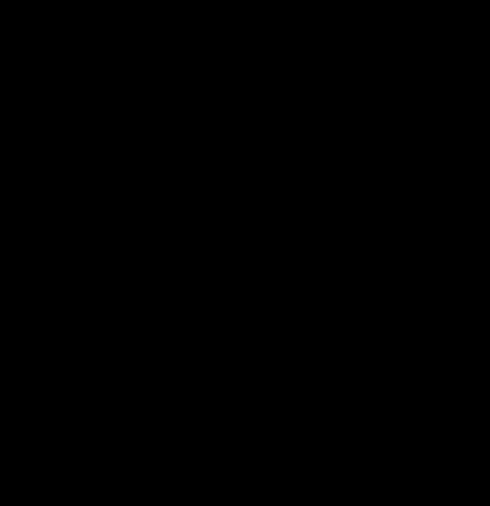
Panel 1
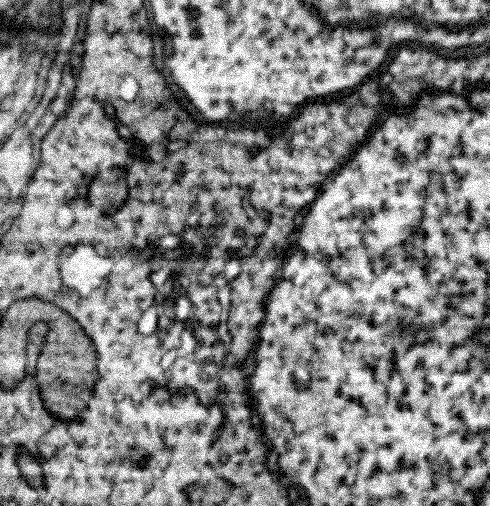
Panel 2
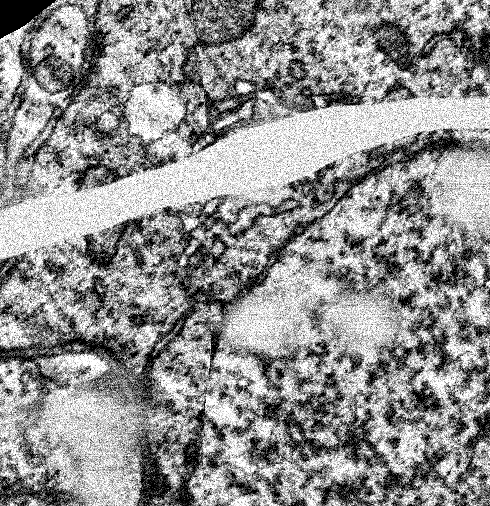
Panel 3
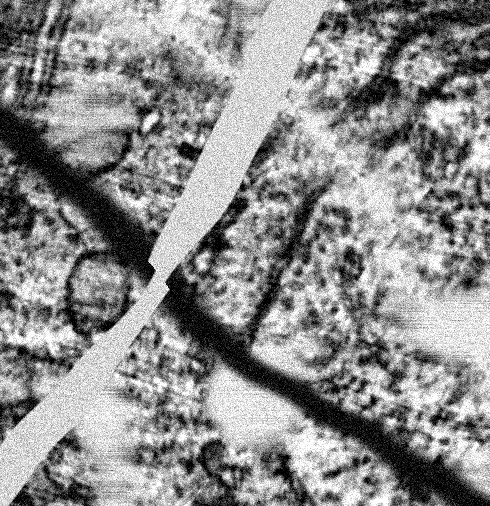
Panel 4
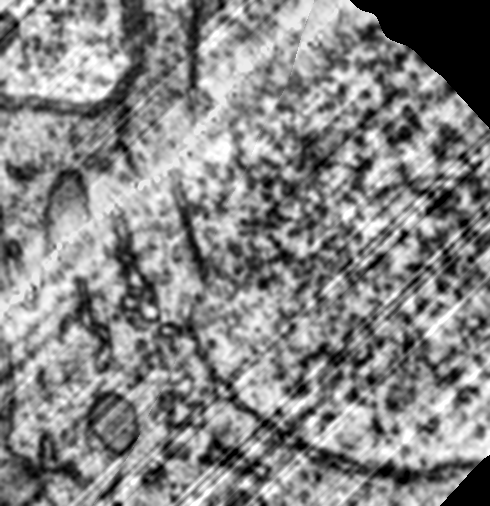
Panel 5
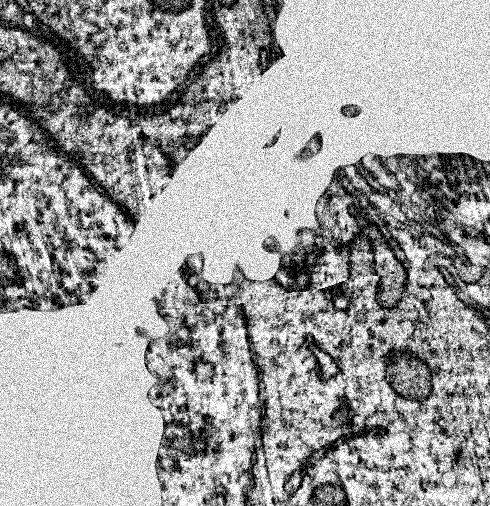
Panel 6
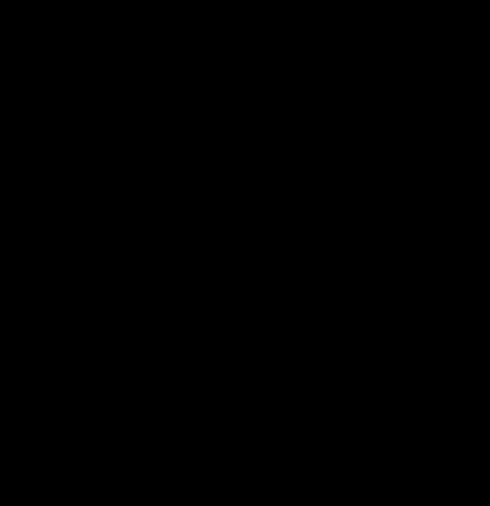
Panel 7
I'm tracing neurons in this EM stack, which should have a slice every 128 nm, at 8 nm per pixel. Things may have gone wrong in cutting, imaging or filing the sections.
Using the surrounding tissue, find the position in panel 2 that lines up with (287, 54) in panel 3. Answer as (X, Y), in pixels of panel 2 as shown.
(134, 395)

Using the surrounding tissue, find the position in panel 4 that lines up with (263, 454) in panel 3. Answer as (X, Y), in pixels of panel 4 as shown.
(450, 215)

